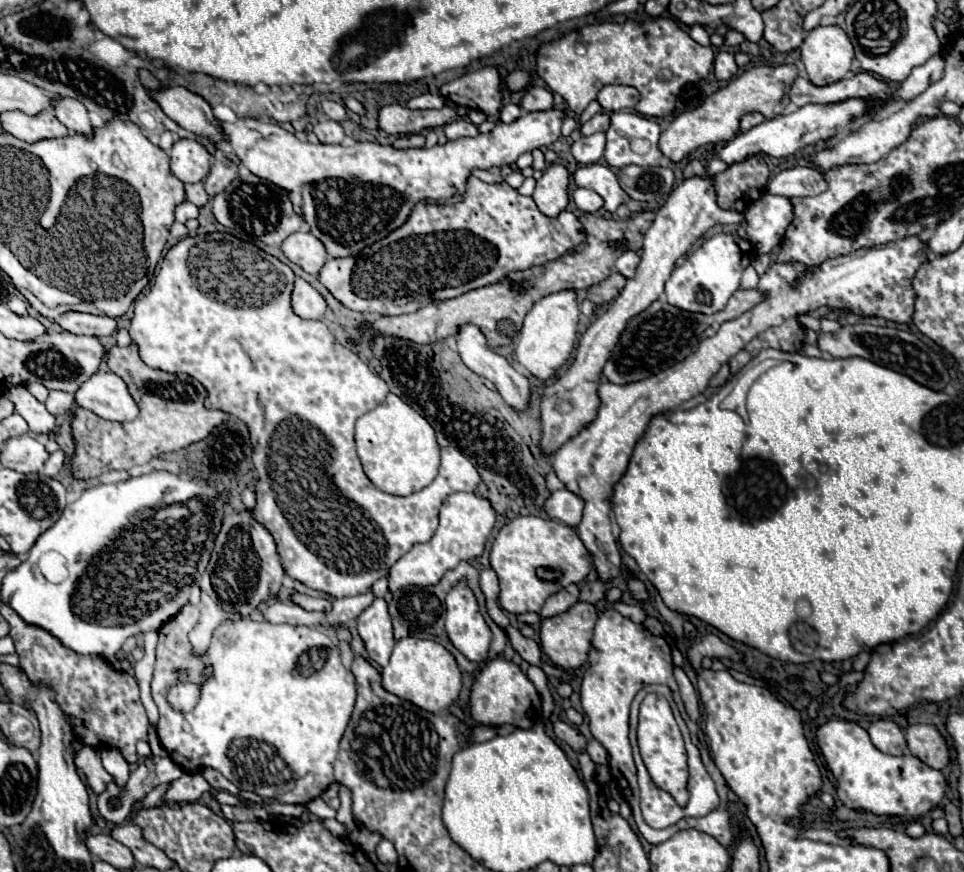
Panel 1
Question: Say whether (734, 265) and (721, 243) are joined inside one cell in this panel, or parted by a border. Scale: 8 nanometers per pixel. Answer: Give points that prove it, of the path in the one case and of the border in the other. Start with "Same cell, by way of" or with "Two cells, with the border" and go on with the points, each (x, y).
Same cell, by way of (725, 255)

